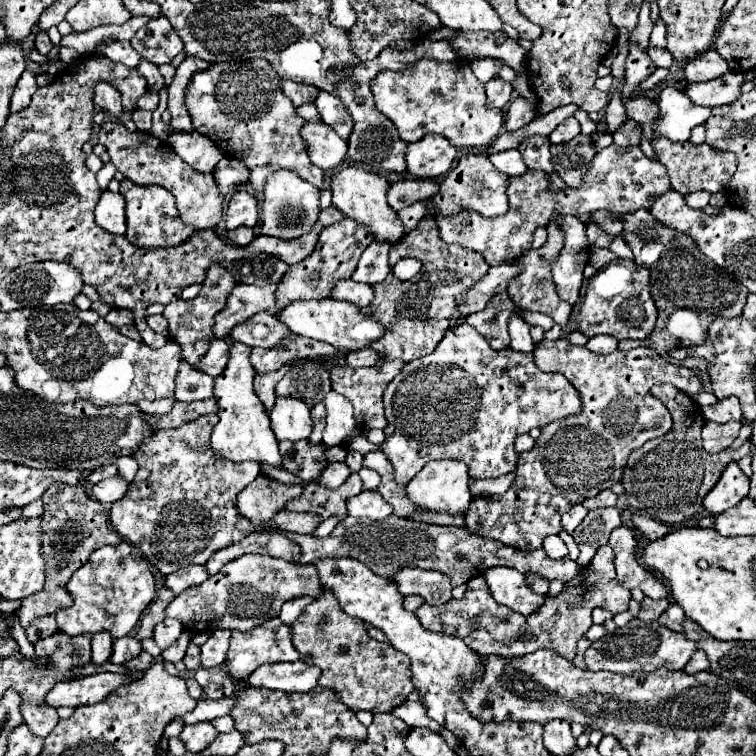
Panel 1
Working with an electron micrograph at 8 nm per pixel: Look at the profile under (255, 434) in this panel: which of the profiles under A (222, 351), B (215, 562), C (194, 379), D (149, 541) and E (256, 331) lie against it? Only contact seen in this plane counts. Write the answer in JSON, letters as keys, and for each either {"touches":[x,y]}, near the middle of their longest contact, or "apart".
{"A":{"touches":[227,359]},"B":"apart","C":{"touches":[213,386]},"D":{"touches":[220,456]},"E":{"touches":[240,341]}}

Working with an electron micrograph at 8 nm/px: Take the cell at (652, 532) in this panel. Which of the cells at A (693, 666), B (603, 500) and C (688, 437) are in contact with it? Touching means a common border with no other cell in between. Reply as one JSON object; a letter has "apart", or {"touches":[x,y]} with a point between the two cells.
{"A":"apart","B":"apart","C":{"touches":[655,518]}}

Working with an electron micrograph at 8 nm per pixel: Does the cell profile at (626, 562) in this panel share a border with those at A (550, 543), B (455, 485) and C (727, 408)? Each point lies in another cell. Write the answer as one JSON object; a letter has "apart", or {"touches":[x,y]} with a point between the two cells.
{"A":"apart","B":"apart","C":"apart"}

